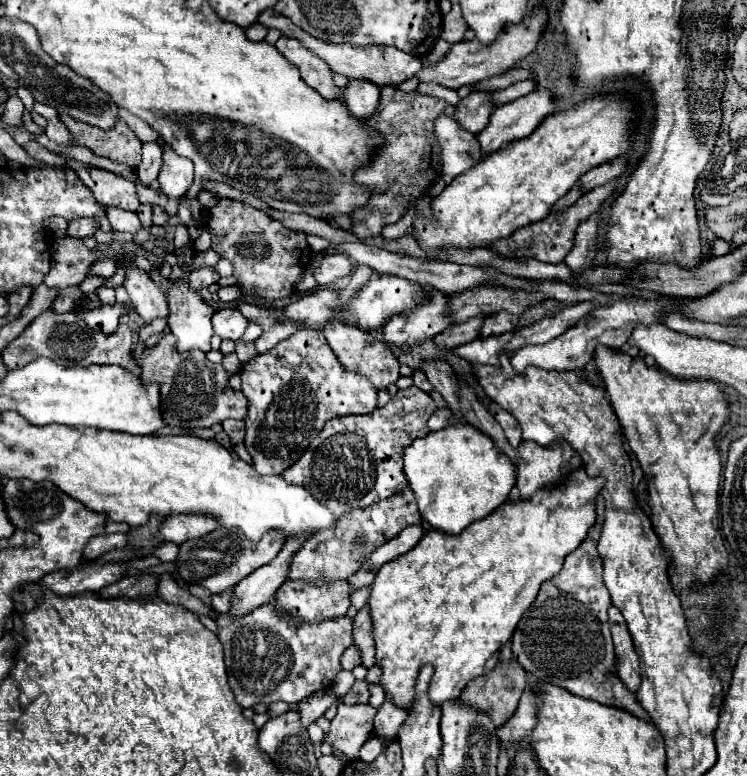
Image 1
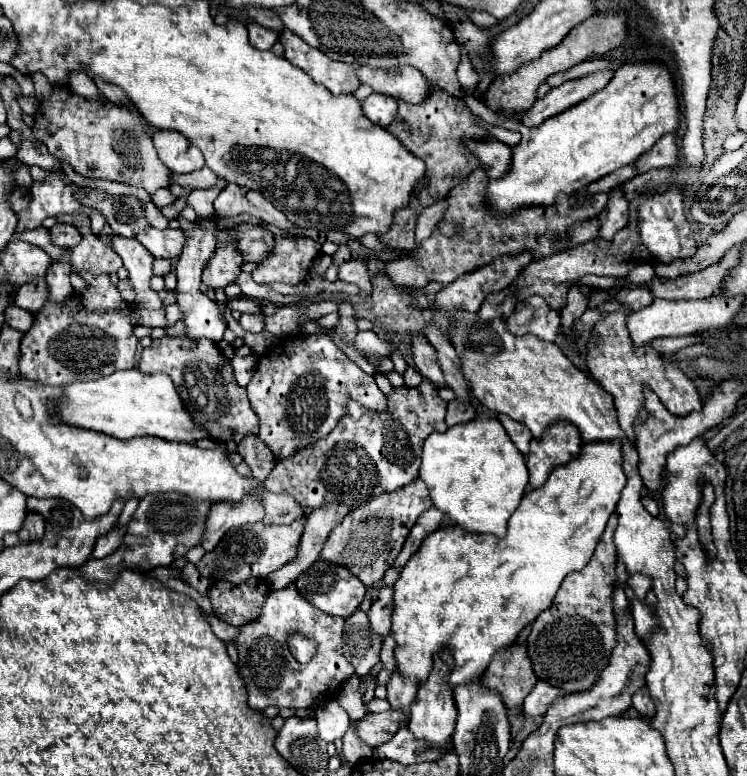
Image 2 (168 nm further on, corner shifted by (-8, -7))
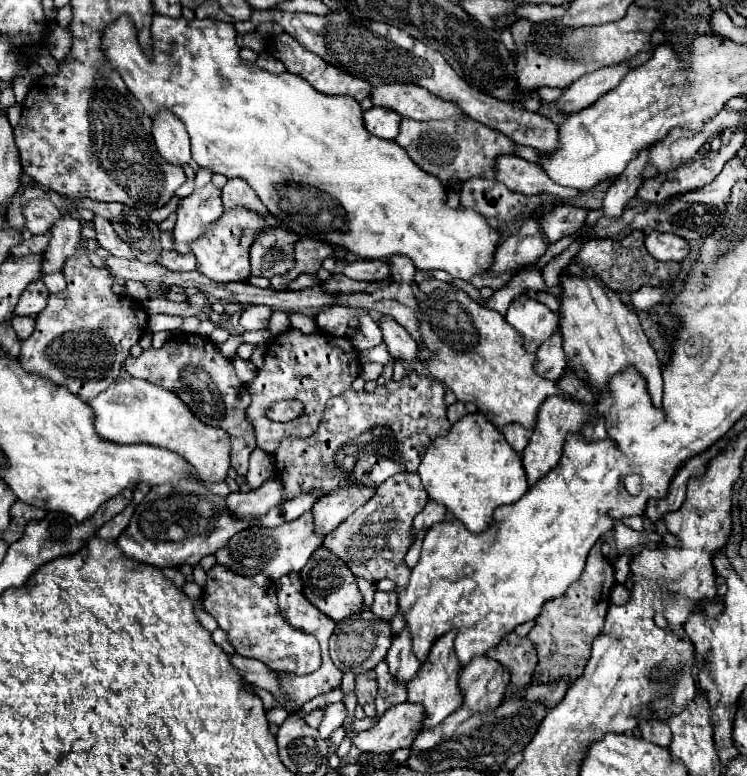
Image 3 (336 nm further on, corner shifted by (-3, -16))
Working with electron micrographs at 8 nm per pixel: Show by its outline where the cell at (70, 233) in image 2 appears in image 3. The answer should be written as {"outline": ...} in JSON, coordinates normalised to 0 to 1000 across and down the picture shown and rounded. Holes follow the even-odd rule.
{"outline":[[[52,302],[52,304],[41,304],[36,309],[31,309],[28,314],[23,314],[20,320],[15,320],[15,330],[36,330],[36,327],[47,327],[47,325],[58,325],[63,320],[68,309],[68,302]]]}

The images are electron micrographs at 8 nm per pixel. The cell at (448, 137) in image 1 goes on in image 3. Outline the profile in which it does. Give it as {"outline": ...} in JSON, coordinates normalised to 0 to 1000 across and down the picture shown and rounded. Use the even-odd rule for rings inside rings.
{"outline":[[[668,201],[665,204],[665,232],[673,235],[681,245],[697,250],[722,250],[735,247],[754,258],[770,255],[775,247],[770,242],[754,242],[743,237],[722,211],[705,209],[695,201]]]}

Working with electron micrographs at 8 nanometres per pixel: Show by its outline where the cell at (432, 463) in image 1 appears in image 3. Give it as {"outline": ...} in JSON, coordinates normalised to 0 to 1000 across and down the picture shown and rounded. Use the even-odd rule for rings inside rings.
{"outline":[[[644,531],[612,541],[598,562],[588,562],[572,577],[561,601],[561,613],[574,642],[590,647],[631,686],[647,686],[657,675],[665,652],[692,647],[708,629],[697,588]]]}

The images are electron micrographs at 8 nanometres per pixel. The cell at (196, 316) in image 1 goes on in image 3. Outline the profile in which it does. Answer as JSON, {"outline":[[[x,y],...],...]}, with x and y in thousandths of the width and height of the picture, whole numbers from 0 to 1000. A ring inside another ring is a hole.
{"outline":[[[282,235],[272,242],[261,242],[250,255],[240,258],[237,289],[234,289],[234,322],[242,327],[256,325],[256,312],[274,302],[274,291],[288,286],[299,276],[296,245]]]}

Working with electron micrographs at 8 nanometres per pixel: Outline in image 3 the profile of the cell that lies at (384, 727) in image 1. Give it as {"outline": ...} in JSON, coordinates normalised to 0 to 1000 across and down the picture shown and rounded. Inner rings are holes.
{"outline":[[[539,809],[526,822],[526,830],[523,830],[515,851],[521,856],[521,863],[526,863],[523,869],[534,876],[548,879],[558,869],[564,856],[561,856],[561,851],[556,851],[556,843],[550,840],[550,820],[545,820],[545,809]]]}

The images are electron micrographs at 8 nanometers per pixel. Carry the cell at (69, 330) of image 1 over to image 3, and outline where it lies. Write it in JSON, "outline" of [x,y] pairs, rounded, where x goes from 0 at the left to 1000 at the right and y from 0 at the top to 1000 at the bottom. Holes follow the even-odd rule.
{"outline":[[[111,307],[111,325],[100,325],[95,335],[84,343],[84,356],[90,361],[90,371],[84,376],[68,379],[66,392],[58,402],[50,407],[47,428],[28,441],[28,469],[36,479],[47,479],[55,485],[68,487],[74,495],[90,497],[100,510],[106,510],[114,518],[122,518],[133,505],[138,505],[146,495],[151,495],[162,479],[162,472],[167,461],[173,459],[173,448],[186,441],[189,430],[197,423],[197,405],[191,399],[191,392],[181,384],[162,384],[151,379],[151,356],[143,348],[127,345],[119,335],[119,327],[124,327],[133,320],[130,309]]]}

